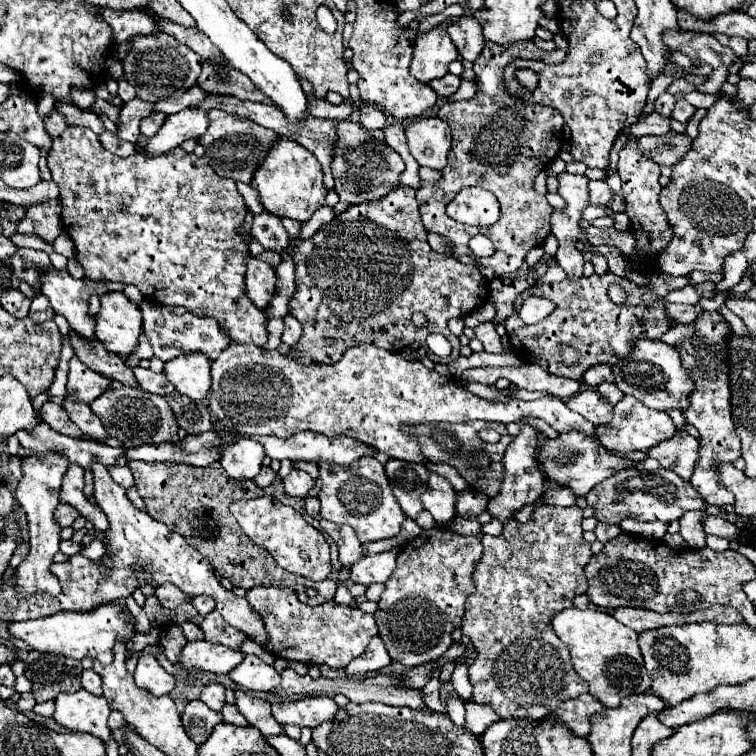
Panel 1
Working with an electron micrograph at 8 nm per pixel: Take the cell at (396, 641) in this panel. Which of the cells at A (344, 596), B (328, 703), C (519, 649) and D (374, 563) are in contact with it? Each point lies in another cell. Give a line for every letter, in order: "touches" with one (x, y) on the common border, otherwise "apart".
A: apart
B: apart
C: touches (472, 579)
D: touches (393, 570)

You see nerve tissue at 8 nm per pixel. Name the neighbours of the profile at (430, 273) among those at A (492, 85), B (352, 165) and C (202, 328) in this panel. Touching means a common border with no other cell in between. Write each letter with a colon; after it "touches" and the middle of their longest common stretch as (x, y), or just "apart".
A: touches (419, 211)
B: touches (379, 198)
C: apart

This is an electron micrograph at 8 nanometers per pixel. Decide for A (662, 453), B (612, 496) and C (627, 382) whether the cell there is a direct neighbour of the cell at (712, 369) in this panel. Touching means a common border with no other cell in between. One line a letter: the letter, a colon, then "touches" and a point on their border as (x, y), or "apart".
A: touches (698, 460)
B: touches (697, 492)
C: touches (688, 376)

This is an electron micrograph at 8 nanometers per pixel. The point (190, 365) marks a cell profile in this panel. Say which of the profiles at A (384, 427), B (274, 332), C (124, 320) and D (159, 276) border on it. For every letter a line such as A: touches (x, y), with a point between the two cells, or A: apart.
A: touches (210, 379)
B: apart
C: apart
D: apart

